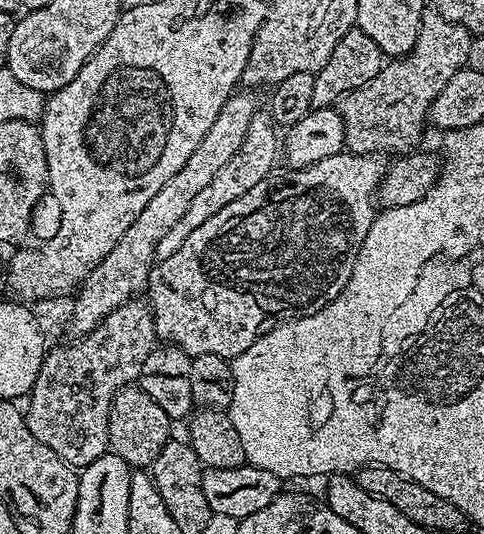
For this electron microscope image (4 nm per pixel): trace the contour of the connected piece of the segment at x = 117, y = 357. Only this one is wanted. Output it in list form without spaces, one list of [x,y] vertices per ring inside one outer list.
[[[142,298],[131,299],[113,309],[88,335],[71,342],[75,343],[52,351],[50,348],[44,354],[37,381],[26,400],[25,418],[29,433],[41,445],[49,445],[58,459],[82,469],[108,454],[109,409],[113,397],[122,387],[130,387],[138,380],[145,357],[157,345],[150,306]]]

